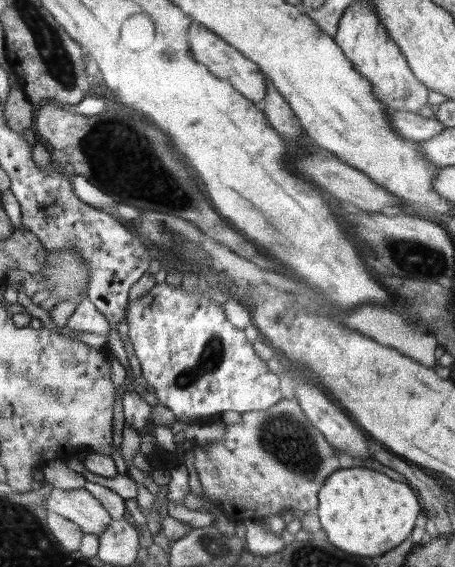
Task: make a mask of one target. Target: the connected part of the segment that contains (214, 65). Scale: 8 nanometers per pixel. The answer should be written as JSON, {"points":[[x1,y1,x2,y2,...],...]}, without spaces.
{"points":[[196,21,190,24,188,40,190,49,192,49,192,55,194,55,196,61,204,64,216,78,228,81,232,84,232,87,246,98,254,101,257,105,261,105,264,96,266,96,266,75,256,63,248,60,242,52,238,52,237,48,228,44,228,42,224,42,220,36,207,30]]}

